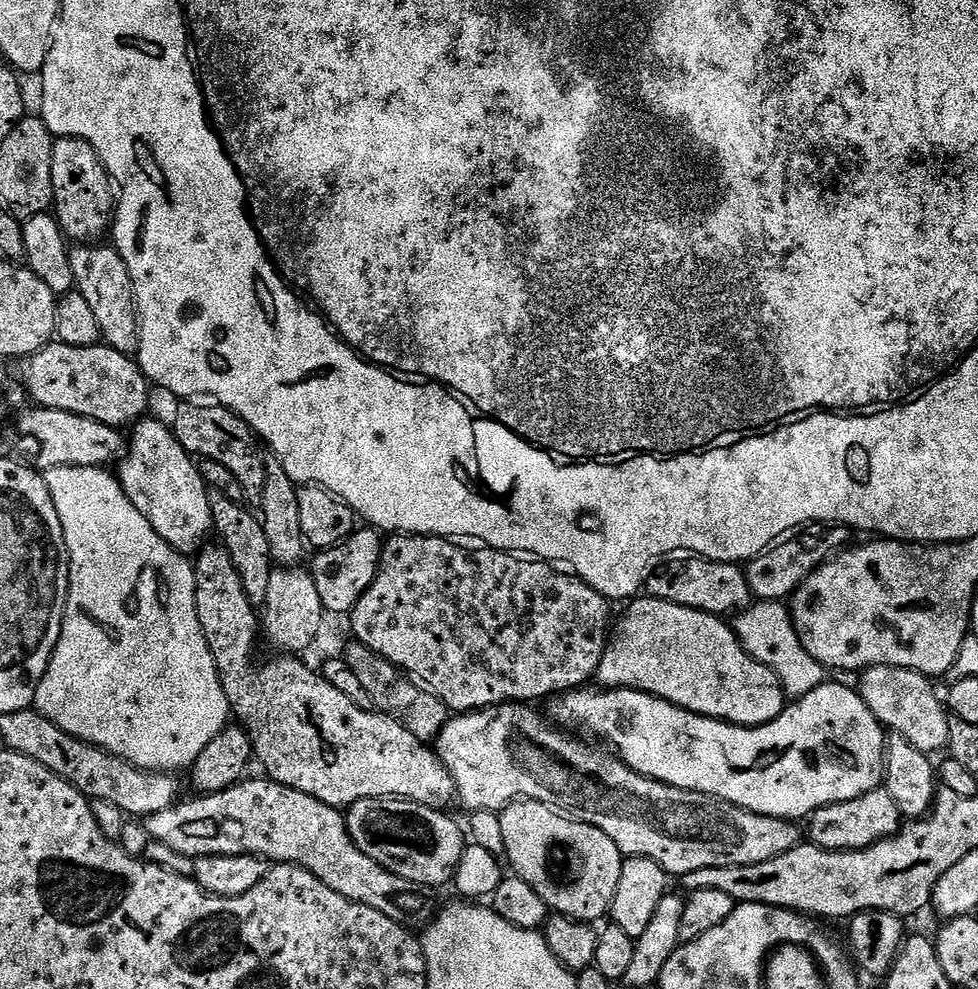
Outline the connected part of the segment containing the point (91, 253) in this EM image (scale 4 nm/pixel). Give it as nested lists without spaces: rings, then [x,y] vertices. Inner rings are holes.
[[[76,246],[71,249],[75,291],[90,302],[90,310],[94,310],[94,316],[98,318],[101,335],[108,347],[119,352],[135,353],[140,346],[140,318],[128,267],[115,247],[96,247],[100,246]]]

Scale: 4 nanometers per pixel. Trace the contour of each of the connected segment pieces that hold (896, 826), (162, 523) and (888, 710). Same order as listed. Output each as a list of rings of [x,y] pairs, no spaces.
[[[877,790],[853,800],[822,806],[812,813],[807,824],[806,836],[811,843],[829,848],[831,852],[850,852],[853,848],[868,848],[900,831],[902,817],[898,802],[894,802],[886,790]]]
[[[145,418],[139,421],[131,432],[130,447],[118,464],[120,485],[124,487],[124,492],[134,502],[137,510],[150,522],[150,526],[154,526],[157,534],[170,547],[185,554],[199,553],[200,549],[209,543],[208,535],[213,535],[214,523],[208,497],[210,489],[202,478],[197,461],[178,442],[175,431],[160,420]]]
[[[874,666],[859,673],[860,697],[885,729],[905,736],[915,748],[929,754],[944,752],[950,738],[950,713],[945,701],[932,689],[933,681],[912,668]]]

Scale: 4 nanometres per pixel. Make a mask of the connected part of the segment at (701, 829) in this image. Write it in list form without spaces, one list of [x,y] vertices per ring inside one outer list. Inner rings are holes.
[[[505,702],[497,704],[491,708],[479,708],[477,712],[465,712],[456,714],[445,724],[443,731],[440,732],[438,739],[435,741],[434,748],[438,753],[443,764],[448,765],[454,782],[456,783],[456,795],[468,807],[469,813],[481,812],[483,808],[491,812],[500,812],[508,807],[514,800],[537,800],[543,804],[551,804],[557,809],[563,810],[568,814],[575,814],[586,824],[593,824],[595,828],[600,828],[612,839],[618,846],[621,856],[631,858],[633,856],[645,856],[648,860],[658,862],[672,878],[683,878],[694,870],[706,870],[707,868],[725,868],[726,866],[742,866],[743,864],[753,864],[754,862],[766,862],[778,854],[786,854],[786,850],[796,847],[801,843],[802,832],[800,832],[795,823],[790,820],[779,820],[773,816],[763,816],[754,814],[737,804],[726,802],[717,796],[702,794],[701,792],[691,792],[682,790],[678,786],[663,784],[660,780],[652,780],[649,776],[643,776],[634,771],[633,768],[624,764],[623,760],[616,755],[615,751],[601,746],[599,743],[587,744],[584,740],[579,740],[579,735],[557,726],[547,715],[543,716],[540,712],[535,712],[535,707],[529,706],[524,702]]]

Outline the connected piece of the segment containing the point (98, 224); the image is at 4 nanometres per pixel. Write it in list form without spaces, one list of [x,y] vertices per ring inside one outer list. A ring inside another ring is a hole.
[[[73,136],[59,137],[52,145],[52,169],[54,170],[54,215],[60,222],[65,237],[72,242],[96,242],[100,235],[107,233],[112,227],[116,210],[117,193],[114,181],[101,162],[99,154],[85,140]]]

